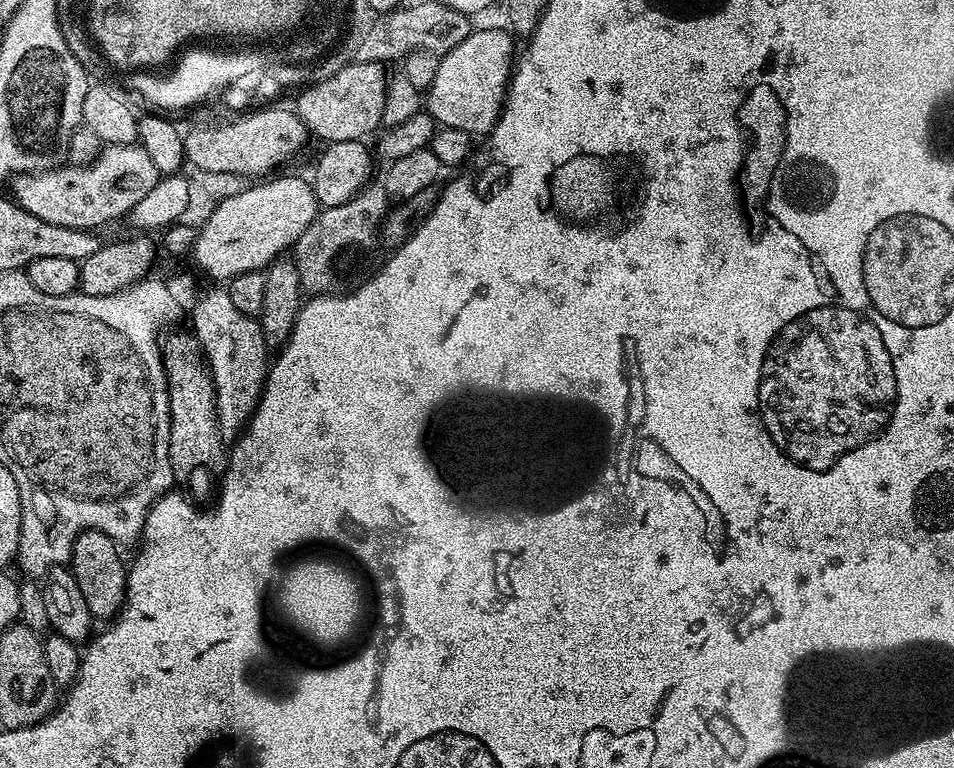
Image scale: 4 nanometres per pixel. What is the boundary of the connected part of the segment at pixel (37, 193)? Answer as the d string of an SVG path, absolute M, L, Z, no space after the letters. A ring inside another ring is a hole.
M139 143L110 144L101 147L98 158L89 164L21 174L11 181L10 189L16 203L34 214L34 218L42 218L42 222L96 230L99 224L108 224L119 216L127 217L132 208L138 206L138 201L154 190L161 178L160 172L154 170L154 161Z

